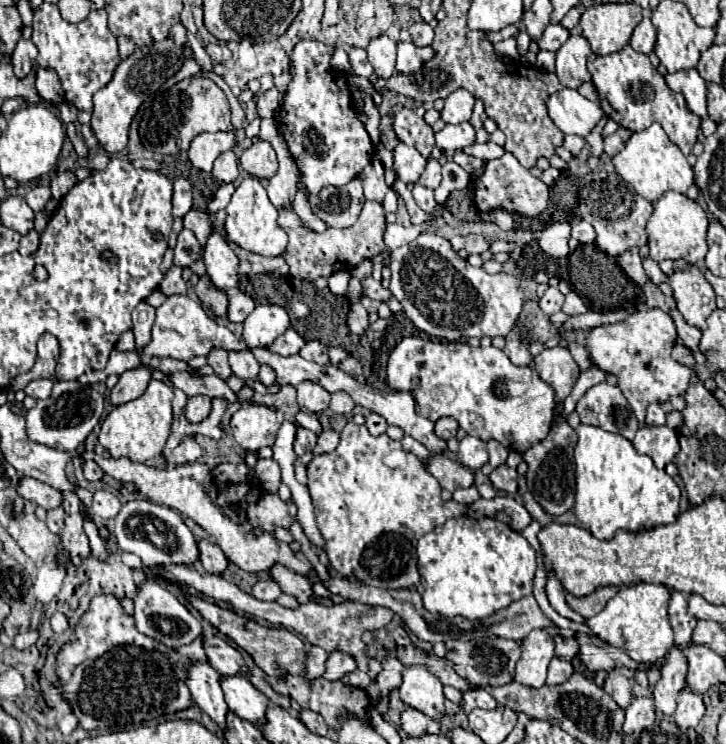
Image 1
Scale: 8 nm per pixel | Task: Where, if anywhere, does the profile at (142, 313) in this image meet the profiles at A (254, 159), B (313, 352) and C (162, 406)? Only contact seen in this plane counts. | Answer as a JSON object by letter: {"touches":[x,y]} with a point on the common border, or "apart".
{"A":"apart","B":"apart","C":"apart"}

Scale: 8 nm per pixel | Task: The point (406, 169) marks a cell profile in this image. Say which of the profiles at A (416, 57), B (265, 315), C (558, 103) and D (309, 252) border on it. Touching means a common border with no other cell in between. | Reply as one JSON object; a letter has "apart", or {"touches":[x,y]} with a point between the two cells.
{"A":"apart","B":"apart","C":"apart","D":"apart"}

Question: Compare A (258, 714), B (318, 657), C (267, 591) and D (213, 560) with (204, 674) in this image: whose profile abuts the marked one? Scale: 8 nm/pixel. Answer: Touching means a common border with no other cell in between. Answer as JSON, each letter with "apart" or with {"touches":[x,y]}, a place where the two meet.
{"A":{"touches":[223,694]},"B":"apart","C":"apart","D":"apart"}

